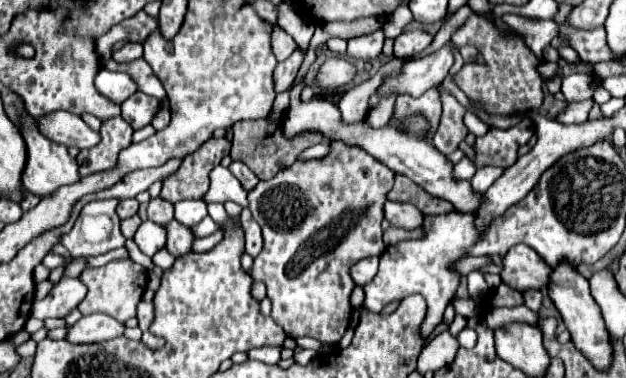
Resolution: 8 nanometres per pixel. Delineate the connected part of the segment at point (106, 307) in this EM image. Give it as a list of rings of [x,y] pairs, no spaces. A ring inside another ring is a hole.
[[[120,258],[120,260],[108,262],[106,266],[100,266],[100,268],[86,268],[82,272],[80,280],[88,288],[86,298],[78,304],[78,310],[84,316],[102,312],[102,314],[116,318],[118,322],[126,322],[128,318],[136,316],[136,304],[140,302],[140,296],[144,294],[148,272],[140,264],[134,264],[130,258]]]

